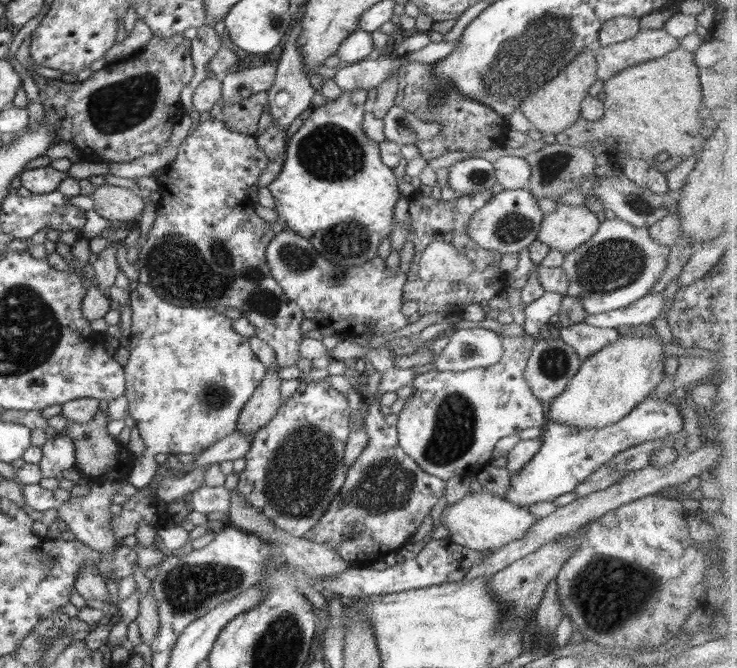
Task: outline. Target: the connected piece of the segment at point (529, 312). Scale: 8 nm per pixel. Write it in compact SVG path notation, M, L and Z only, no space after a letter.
M544 291L544 294L528 304L525 308L525 321L523 328L527 334L539 336L539 330L543 324L555 320L560 310L560 304L564 295L558 292Z

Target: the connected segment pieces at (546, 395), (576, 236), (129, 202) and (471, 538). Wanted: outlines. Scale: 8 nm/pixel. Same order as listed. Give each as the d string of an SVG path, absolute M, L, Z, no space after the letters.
M538 337L524 370L526 383L543 403L550 402L568 387L569 380L572 380L572 376L578 372L581 361L572 345L566 344L560 337L558 339Z
M558 203L553 212L544 215L537 239L566 254L590 240L600 224L596 213L586 206Z
M105 183L92 193L93 210L112 222L134 225L144 211L144 198L135 190Z
M483 490L476 494L468 493L462 500L445 507L440 514L439 524L446 526L451 542L478 552L486 552L495 551L516 539L524 538L524 533L532 527L536 519L540 518L528 508L515 506L502 497Z

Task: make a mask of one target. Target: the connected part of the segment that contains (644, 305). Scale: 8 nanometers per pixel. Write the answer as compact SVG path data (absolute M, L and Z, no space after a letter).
M656 291L632 302L626 308L602 312L602 314L587 314L582 322L594 327L616 330L619 326L651 324L662 314L664 306L666 306L666 299L663 291Z

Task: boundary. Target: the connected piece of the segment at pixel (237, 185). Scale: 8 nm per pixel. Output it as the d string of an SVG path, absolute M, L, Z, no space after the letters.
M210 117L208 120L204 120L204 122L199 121L195 124L190 134L184 139L184 142L178 146L176 158L154 173L157 184L159 185L157 191L161 194L161 197L156 204L156 218L154 218L152 229L150 229L147 235L146 243L139 249L135 265L140 268L139 282L152 287L160 298L167 300L170 304L175 304L182 308L216 308L216 306L222 304L222 306L226 306L228 309L236 308L236 310L240 310L243 317L250 320L252 326L256 328L256 336L272 347L272 350L275 352L276 363L280 365L280 368L284 368L296 364L296 360L301 357L299 348L303 337L300 331L300 324L305 316L302 309L296 302L286 296L282 287L270 275L270 268L265 259L265 250L275 233L270 228L270 222L265 222L256 214L253 208L254 202L247 193L248 188L252 188L254 184L258 184L258 178L260 178L262 170L268 166L268 162L270 162L270 159L258 148L255 135L250 136L244 133L232 132L224 124L222 118Z

